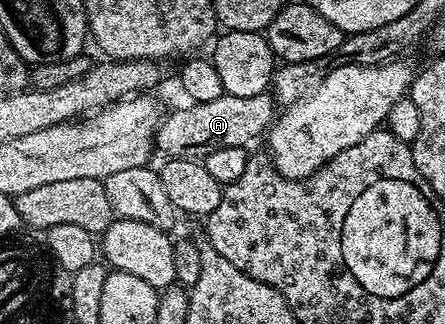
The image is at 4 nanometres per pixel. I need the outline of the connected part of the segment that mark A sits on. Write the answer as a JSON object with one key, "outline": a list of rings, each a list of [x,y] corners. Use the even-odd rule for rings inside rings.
{"outline":[[[265,92],[258,96],[230,96],[223,94],[218,100],[206,100],[205,102],[192,102],[184,104],[181,110],[176,110],[172,115],[165,117],[156,129],[155,149],[164,153],[165,159],[170,158],[194,158],[203,160],[214,148],[234,148],[235,146],[247,147],[256,137],[263,135],[271,127],[274,121],[274,99],[271,93]]]}

